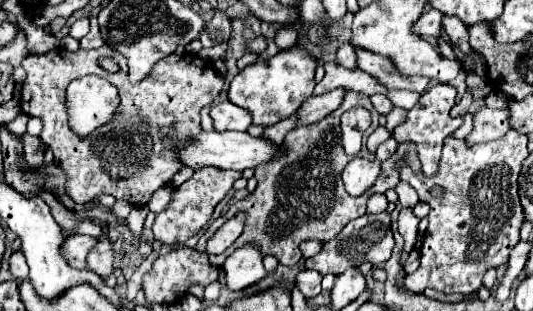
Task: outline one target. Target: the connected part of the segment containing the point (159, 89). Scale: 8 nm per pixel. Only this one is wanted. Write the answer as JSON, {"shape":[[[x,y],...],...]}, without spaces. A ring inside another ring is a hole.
{"shape":[[[108,45],[92,49],[92,51],[68,51],[64,47],[52,49],[44,55],[32,53],[26,55],[22,61],[22,67],[26,69],[26,79],[22,85],[22,93],[20,93],[20,109],[26,115],[32,117],[40,117],[44,121],[44,131],[40,133],[40,139],[50,145],[54,159],[60,161],[60,167],[64,169],[68,181],[66,181],[66,189],[72,201],[76,203],[90,203],[100,195],[114,195],[116,199],[128,199],[134,205],[148,205],[152,193],[164,185],[168,185],[172,181],[172,177],[184,167],[184,163],[180,161],[180,157],[176,155],[180,151],[180,143],[188,141],[190,137],[200,133],[200,109],[212,105],[212,101],[216,99],[216,95],[220,95],[222,85],[224,85],[224,77],[218,75],[218,71],[212,71],[212,61],[208,59],[200,59],[198,55],[168,55],[162,61],[158,61],[156,69],[152,69],[152,75],[146,77],[144,81],[140,81],[138,85],[130,85],[128,83],[128,67],[126,61],[120,53],[116,53],[114,49],[110,49]],[[100,57],[110,57],[118,63],[118,71],[110,73],[106,69],[102,69],[98,65]],[[84,75],[100,75],[106,77],[112,85],[118,87],[120,91],[120,105],[112,117],[110,123],[102,125],[96,129],[96,133],[90,133],[86,137],[78,137],[76,133],[72,133],[70,125],[68,125],[68,107],[66,107],[66,87],[72,79],[84,77]]]}

